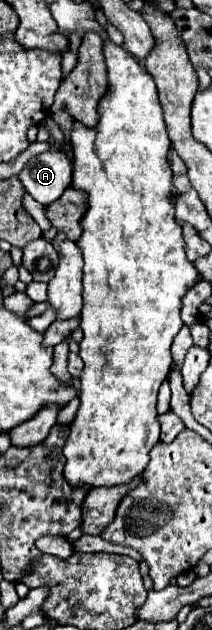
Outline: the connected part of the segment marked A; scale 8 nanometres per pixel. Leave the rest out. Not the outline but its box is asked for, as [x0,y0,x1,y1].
[19,150,73,206]

